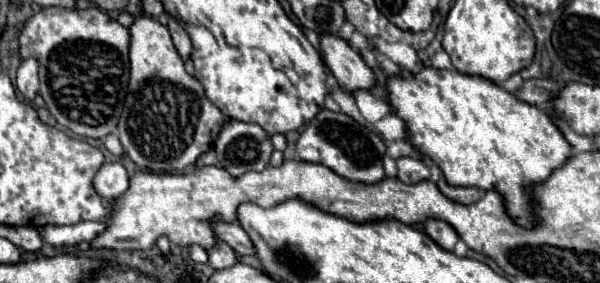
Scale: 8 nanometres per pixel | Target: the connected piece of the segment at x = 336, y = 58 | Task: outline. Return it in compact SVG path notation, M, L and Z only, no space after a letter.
M329 34L323 36L321 50L323 50L323 62L331 68L343 92L351 94L357 92L359 88L367 90L375 88L377 84L375 72L365 64L361 54L355 48L351 48L343 38Z

